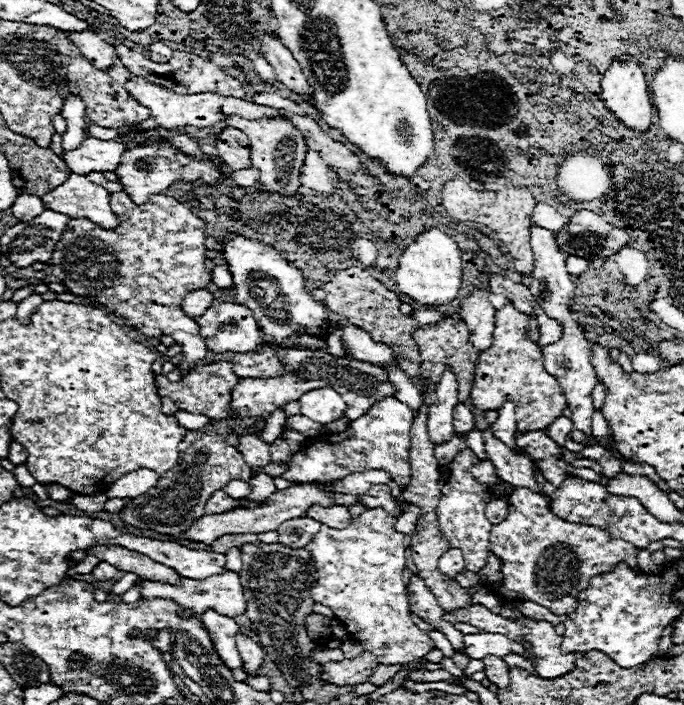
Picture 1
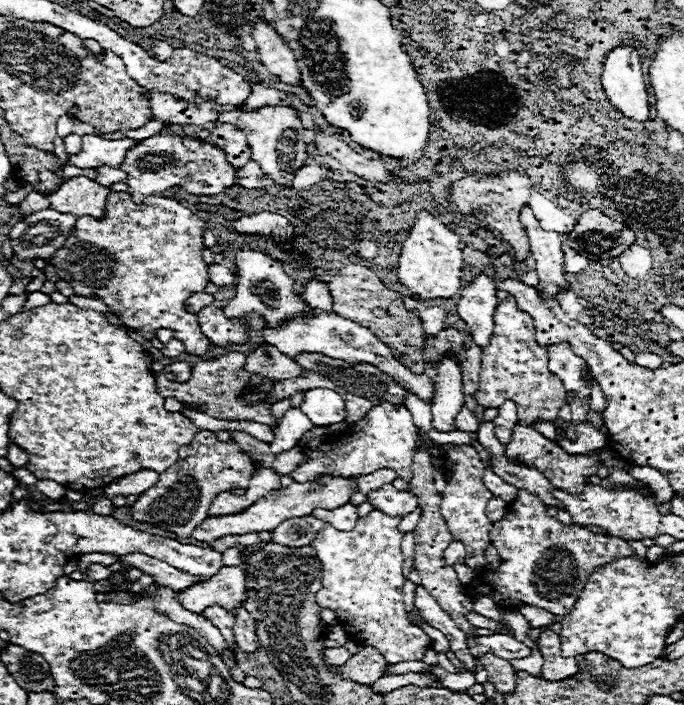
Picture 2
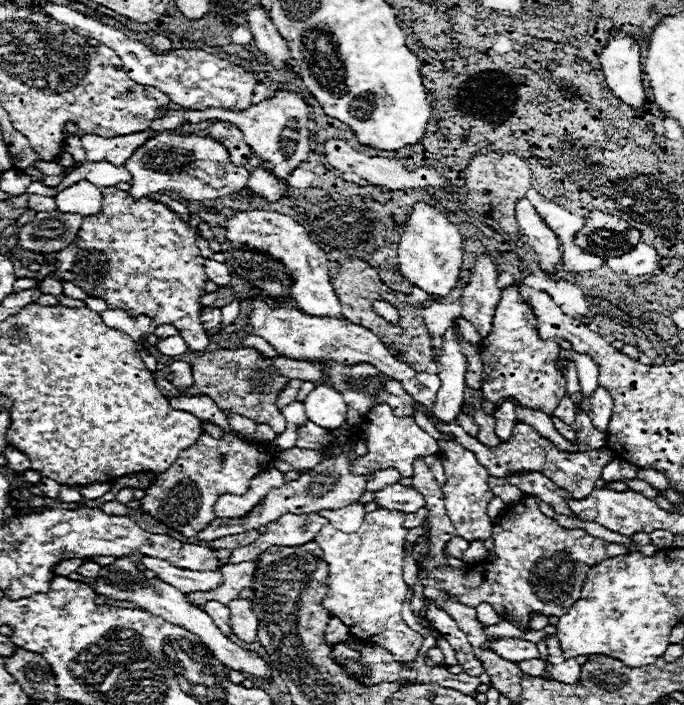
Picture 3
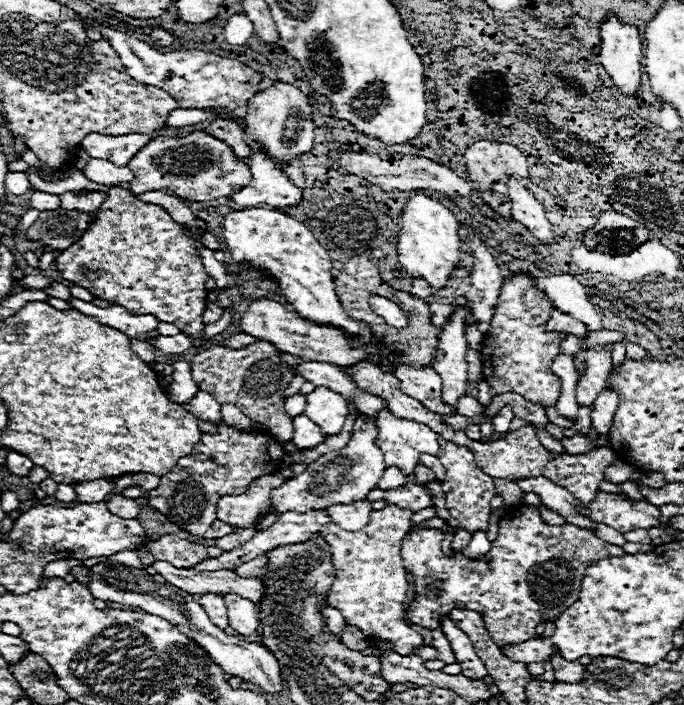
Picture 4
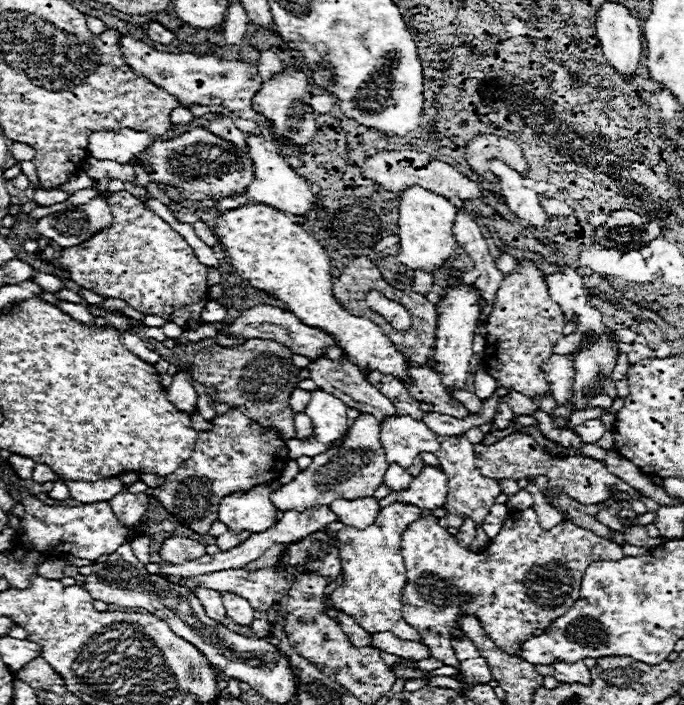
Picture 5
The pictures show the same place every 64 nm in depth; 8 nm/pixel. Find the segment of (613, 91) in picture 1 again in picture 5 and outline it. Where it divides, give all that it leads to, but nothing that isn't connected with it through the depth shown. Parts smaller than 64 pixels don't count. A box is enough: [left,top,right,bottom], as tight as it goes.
[596,2,642,76]

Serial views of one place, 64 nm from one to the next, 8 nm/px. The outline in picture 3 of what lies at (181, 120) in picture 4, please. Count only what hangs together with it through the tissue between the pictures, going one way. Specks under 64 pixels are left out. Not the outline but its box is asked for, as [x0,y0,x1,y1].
[150,90,312,180]

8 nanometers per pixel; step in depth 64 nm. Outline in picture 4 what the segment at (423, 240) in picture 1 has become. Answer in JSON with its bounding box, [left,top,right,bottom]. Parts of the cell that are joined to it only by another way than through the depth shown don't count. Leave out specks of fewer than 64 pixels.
[398,192,460,288]

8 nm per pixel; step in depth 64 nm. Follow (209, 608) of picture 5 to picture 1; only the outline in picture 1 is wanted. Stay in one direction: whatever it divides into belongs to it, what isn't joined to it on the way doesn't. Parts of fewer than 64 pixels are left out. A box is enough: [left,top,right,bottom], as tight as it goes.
[200,610,242,670]

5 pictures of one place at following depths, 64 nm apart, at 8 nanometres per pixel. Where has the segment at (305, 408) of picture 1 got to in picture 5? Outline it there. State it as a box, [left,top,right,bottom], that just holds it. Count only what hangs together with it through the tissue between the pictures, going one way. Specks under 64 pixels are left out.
[286,390,348,460]

